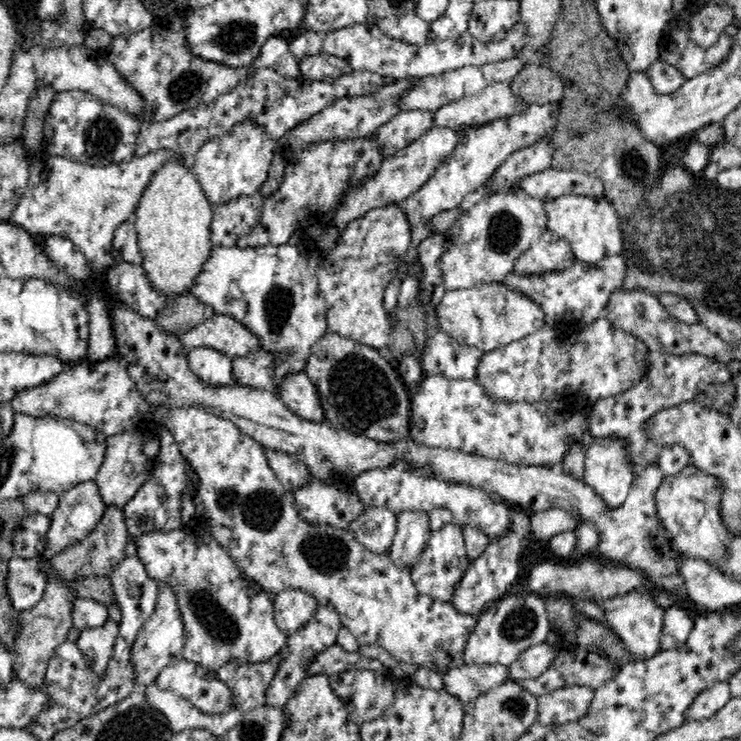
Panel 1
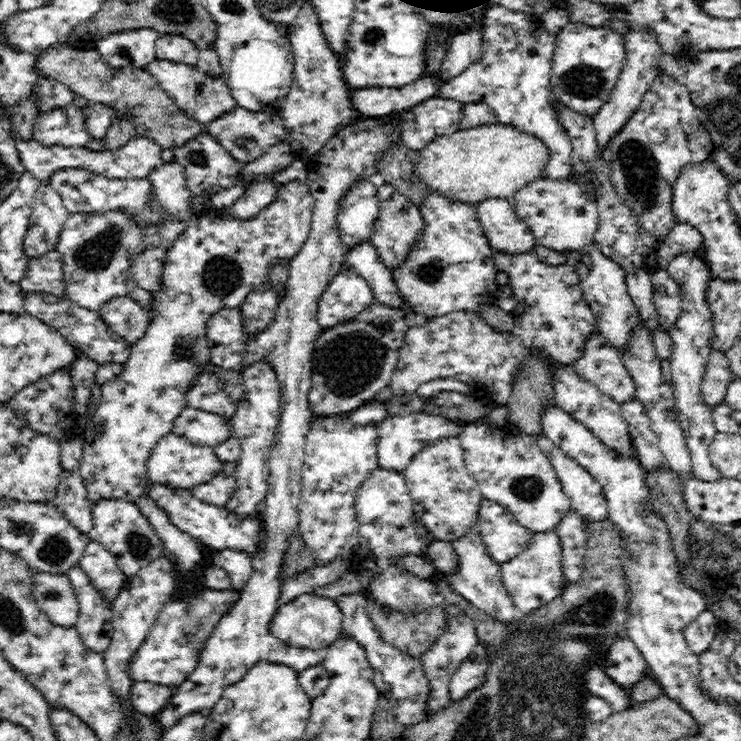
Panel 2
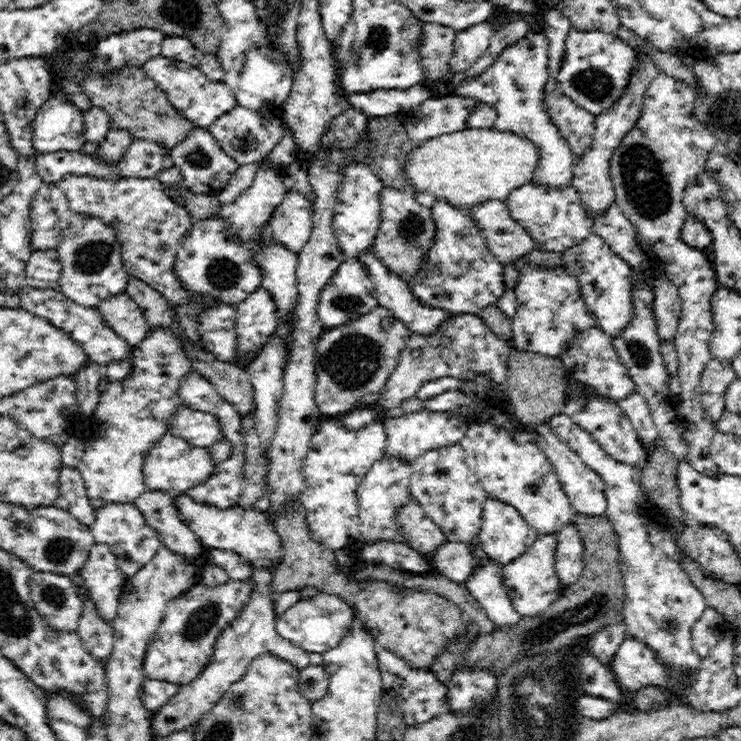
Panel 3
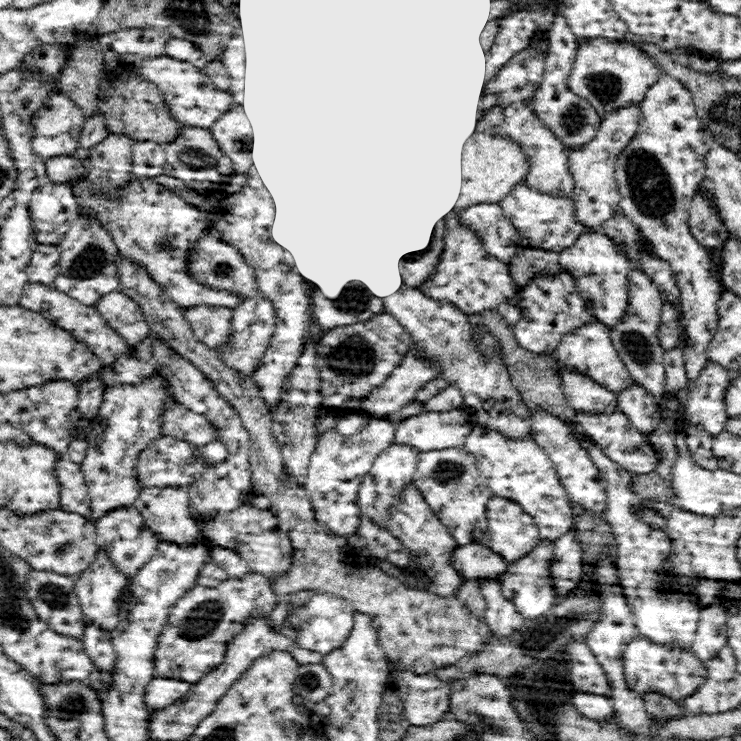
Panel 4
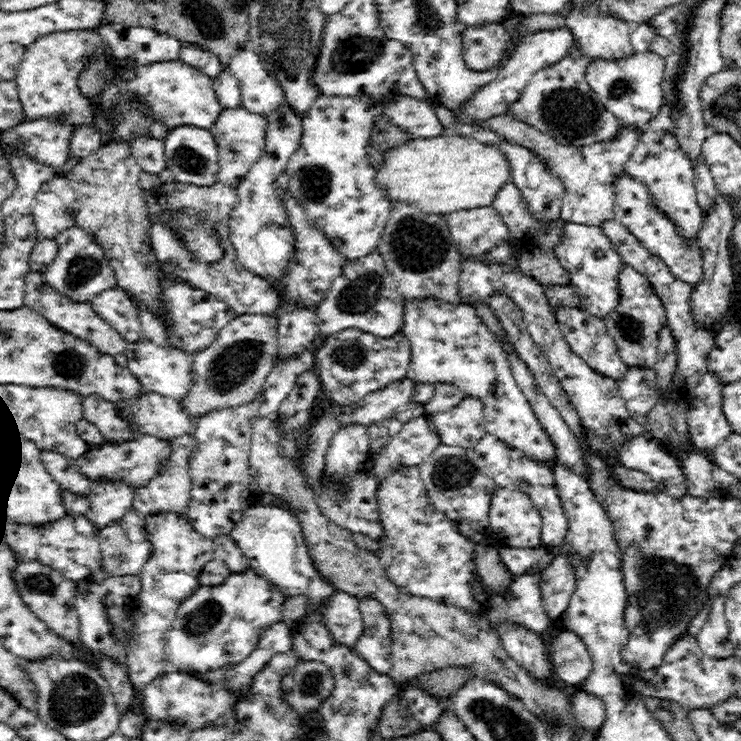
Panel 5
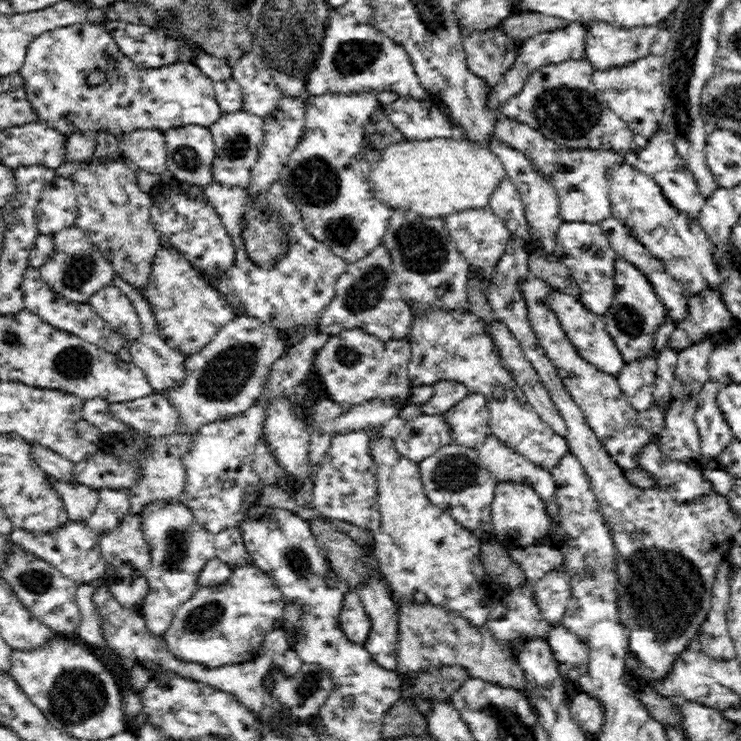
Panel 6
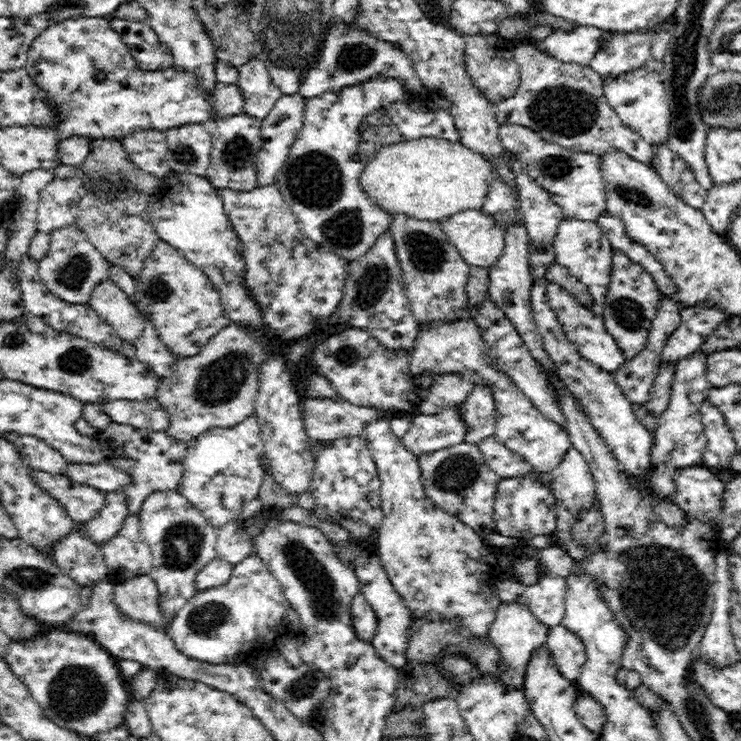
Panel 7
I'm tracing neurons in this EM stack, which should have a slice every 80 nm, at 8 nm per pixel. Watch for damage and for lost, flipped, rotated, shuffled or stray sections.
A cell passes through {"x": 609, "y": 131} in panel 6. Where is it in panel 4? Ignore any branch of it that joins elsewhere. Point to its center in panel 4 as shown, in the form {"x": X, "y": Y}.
{"x": 574, "y": 121}

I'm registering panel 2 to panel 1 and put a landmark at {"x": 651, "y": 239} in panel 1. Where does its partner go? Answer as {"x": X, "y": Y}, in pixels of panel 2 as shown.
{"x": 530, "y": 636}

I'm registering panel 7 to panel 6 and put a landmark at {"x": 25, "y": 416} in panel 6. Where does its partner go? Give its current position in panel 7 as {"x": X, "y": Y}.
{"x": 25, "y": 416}

